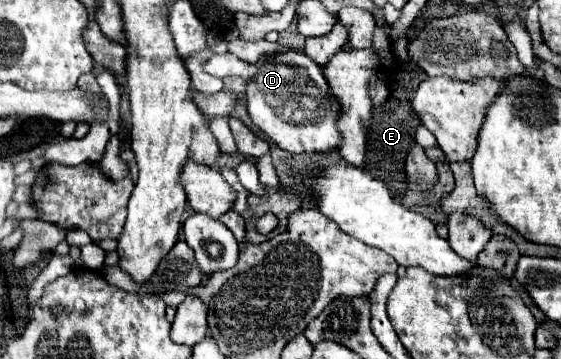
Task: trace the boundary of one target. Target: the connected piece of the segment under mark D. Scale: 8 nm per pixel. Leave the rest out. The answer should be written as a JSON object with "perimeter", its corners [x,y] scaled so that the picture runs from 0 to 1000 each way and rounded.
{"perimeter":[[[512,142],[480,159],[465,159],[444,181],[412,148],[380,153],[365,175],[365,198],[380,214],[426,209],[440,226],[440,287],[447,337],[504,421],[515,426],[583,426],[608,409],[608,370],[601,337],[608,320],[608,287],[594,270],[576,192],[558,175],[544,148]]]}

